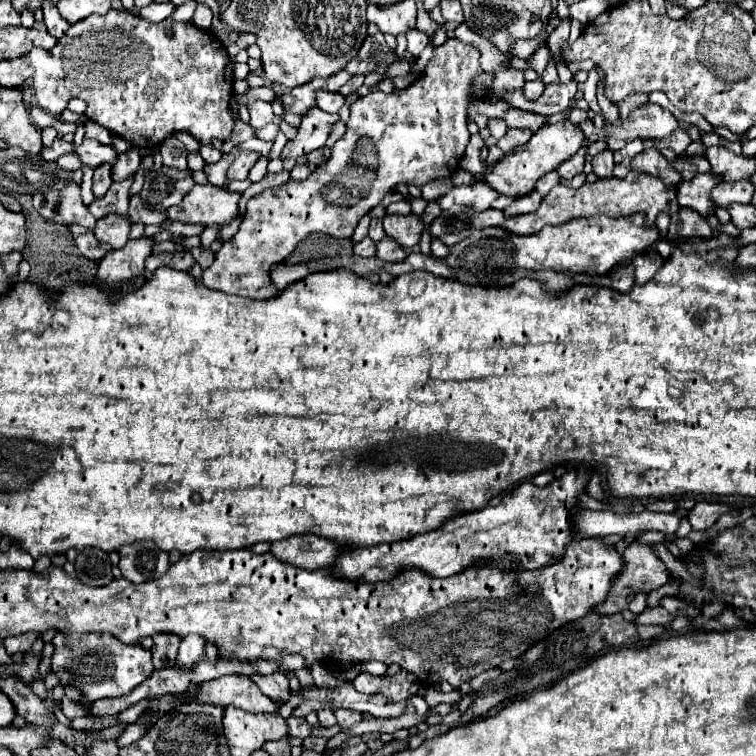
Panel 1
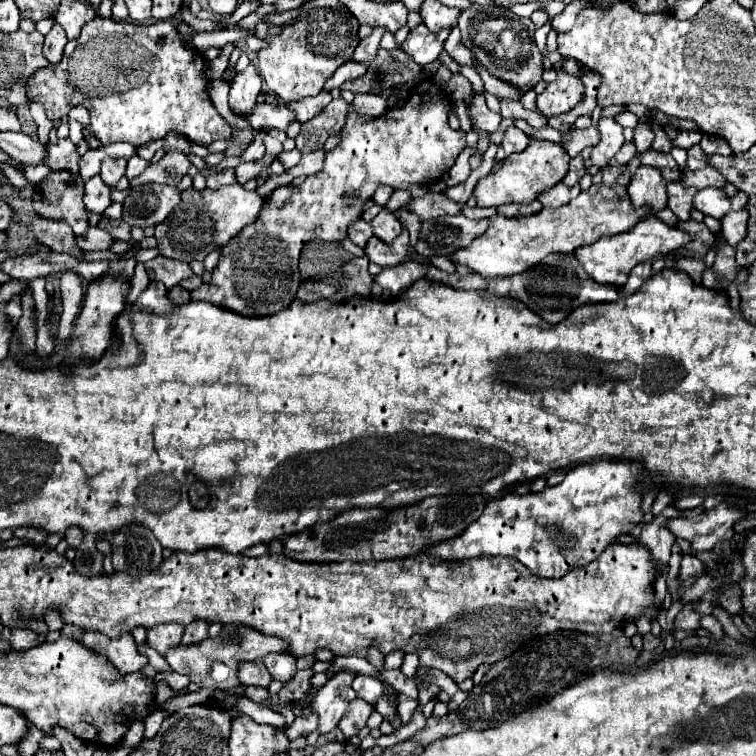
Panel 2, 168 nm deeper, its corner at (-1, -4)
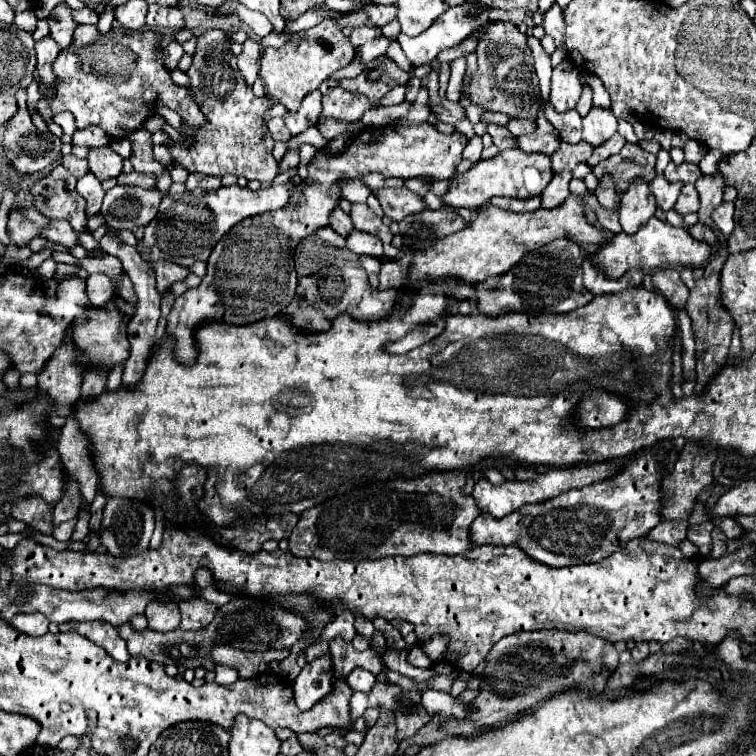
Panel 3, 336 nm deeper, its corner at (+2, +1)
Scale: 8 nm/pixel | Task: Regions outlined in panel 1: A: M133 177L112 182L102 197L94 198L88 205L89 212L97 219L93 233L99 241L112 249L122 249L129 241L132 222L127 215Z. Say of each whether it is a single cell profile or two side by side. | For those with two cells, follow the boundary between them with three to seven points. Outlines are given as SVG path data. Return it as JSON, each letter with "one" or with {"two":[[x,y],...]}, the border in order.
{"A":{"two":[[126,214],[111,212],[97,220]]}}

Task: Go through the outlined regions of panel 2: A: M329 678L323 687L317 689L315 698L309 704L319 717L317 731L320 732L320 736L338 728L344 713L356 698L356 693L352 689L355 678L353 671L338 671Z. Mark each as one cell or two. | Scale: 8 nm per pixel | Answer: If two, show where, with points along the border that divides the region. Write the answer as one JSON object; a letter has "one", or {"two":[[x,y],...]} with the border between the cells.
{"A":"one"}

